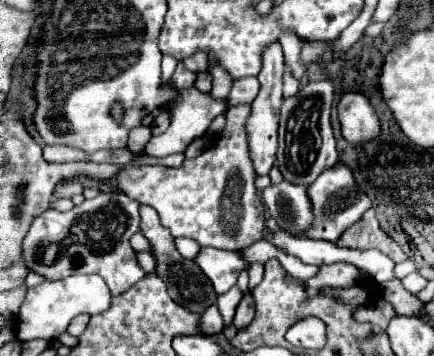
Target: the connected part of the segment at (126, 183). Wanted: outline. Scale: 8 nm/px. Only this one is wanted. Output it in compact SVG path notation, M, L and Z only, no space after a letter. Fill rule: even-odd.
M229 104L225 110L225 128L221 130L217 142L199 154L197 158L185 158L179 168L171 166L139 166L125 168L117 174L117 188L123 190L129 198L135 198L139 204L149 204L157 210L161 224L171 232L173 238L193 238L203 248L235 250L249 248L253 242L261 240L261 230L265 230L265 206L255 188L255 170L249 158L249 144L245 134L245 122L249 120L251 104Z

